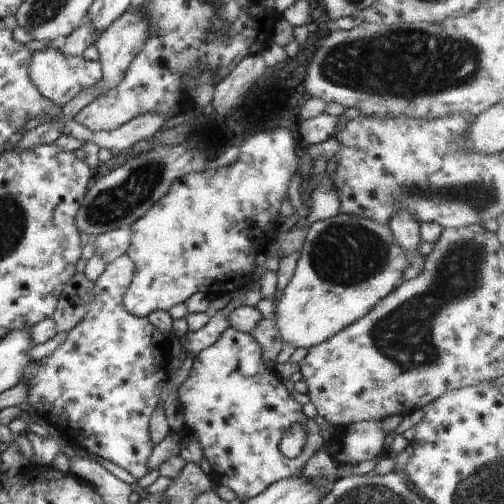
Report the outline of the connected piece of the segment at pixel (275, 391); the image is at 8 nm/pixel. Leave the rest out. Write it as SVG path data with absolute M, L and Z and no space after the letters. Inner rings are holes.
M230 326L221 333L214 344L193 358L189 377L177 391L180 412L184 416L183 429L192 434L198 442L202 456L211 466L212 474L220 476L215 479L220 481L218 486L228 486L242 502L254 498L264 492L267 486L280 480L300 478L308 459L326 444L320 435L321 427L314 419L302 413L302 405L291 397L284 382L276 376L274 370L264 364L260 344L251 334L238 332ZM292 423L299 423L306 434L302 452L293 459L286 458L279 449L280 440Z

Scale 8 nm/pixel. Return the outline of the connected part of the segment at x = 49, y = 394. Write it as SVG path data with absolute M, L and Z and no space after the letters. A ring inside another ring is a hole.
M124 253L120 258L116 258L116 260L109 262L106 265L106 270L102 272L100 278L98 278L94 284L95 294L91 302L91 308L88 308L86 316L83 316L82 320L68 332L67 337L64 338L64 342L59 344L49 356L45 356L38 362L30 362L28 366L24 368L23 377L28 380L28 388L30 388L26 402L34 408L36 414L38 414L40 418L44 418L48 424L56 427L64 440L71 440L77 446L84 448L88 453L92 452L94 456L100 456L105 460L110 460L116 464L116 466L120 466L120 468L126 470L130 481L138 481L149 473L146 464L148 458L150 458L150 454L152 454L152 449L155 446L155 444L152 443L152 440L150 440L150 418L152 418L156 406L160 406L160 394L162 394L162 390L164 390L164 386L166 386L166 382L169 380L171 361L176 353L176 343L172 337L162 334L160 330L156 330L156 328L150 324L148 317L139 317L130 314L124 306L122 306L123 295L132 281L134 270L136 270L136 266L127 253Z

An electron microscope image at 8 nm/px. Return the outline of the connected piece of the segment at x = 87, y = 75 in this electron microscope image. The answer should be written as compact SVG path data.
M47 47L45 50L36 50L30 56L28 74L32 84L50 101L58 107L70 102L82 90L88 90L100 80L100 62L97 59L87 61L83 56L64 56L60 50Z

